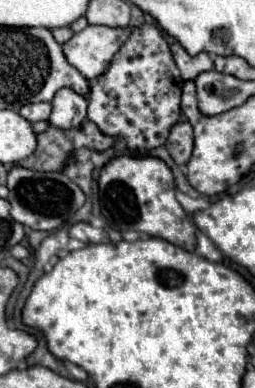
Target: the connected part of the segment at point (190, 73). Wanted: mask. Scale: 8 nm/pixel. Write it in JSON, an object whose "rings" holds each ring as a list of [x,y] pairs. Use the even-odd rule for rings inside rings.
{"rings":[[[177,41],[171,43],[171,53],[173,53],[173,59],[175,59],[179,71],[181,71],[183,81],[195,79],[199,73],[213,69],[213,61],[211,61],[211,57],[207,53],[199,53],[199,55],[191,57]]]}

